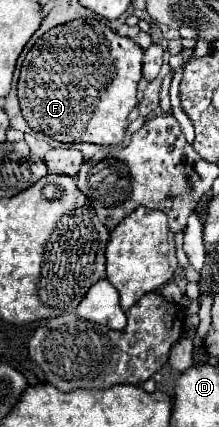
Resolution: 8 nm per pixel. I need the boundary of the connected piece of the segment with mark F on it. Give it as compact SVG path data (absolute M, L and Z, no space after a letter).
M74 19L44 33L30 53L26 53L20 69L18 99L30 129L40 131L60 143L122 143L128 127L128 113L136 107L138 79L142 77L142 49L128 37L120 37L100 19Z

